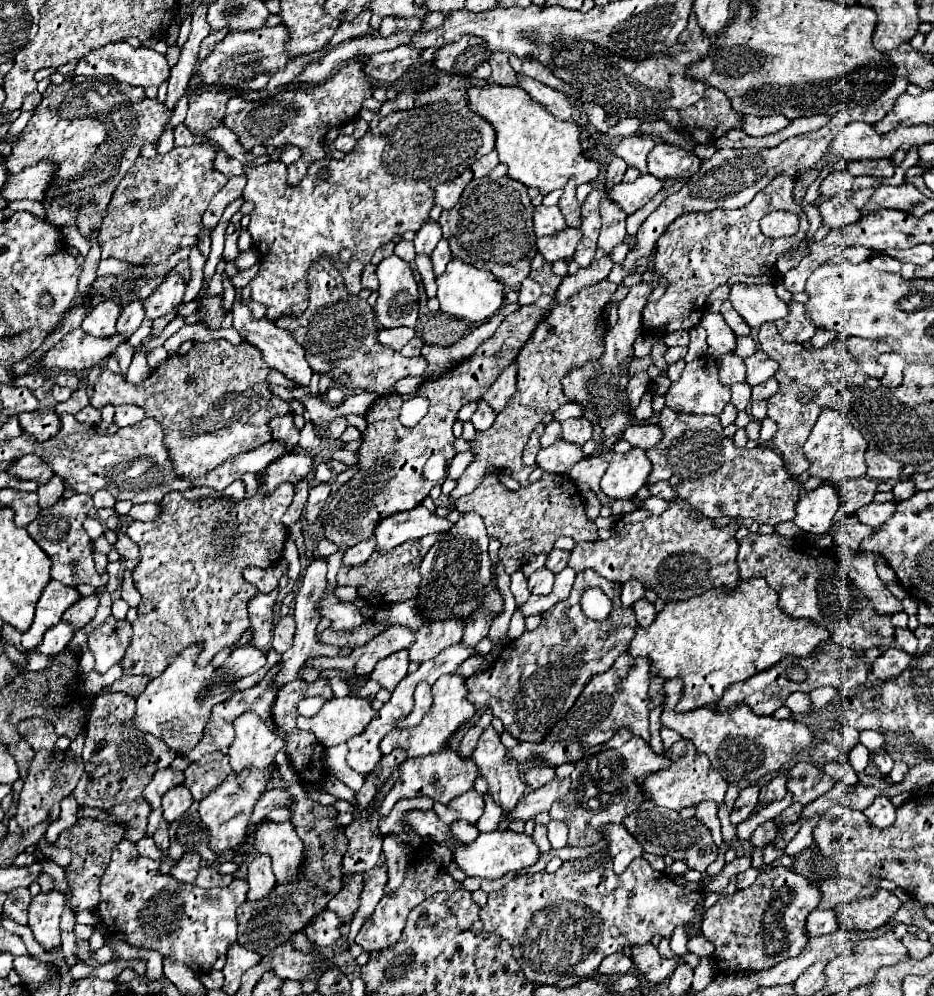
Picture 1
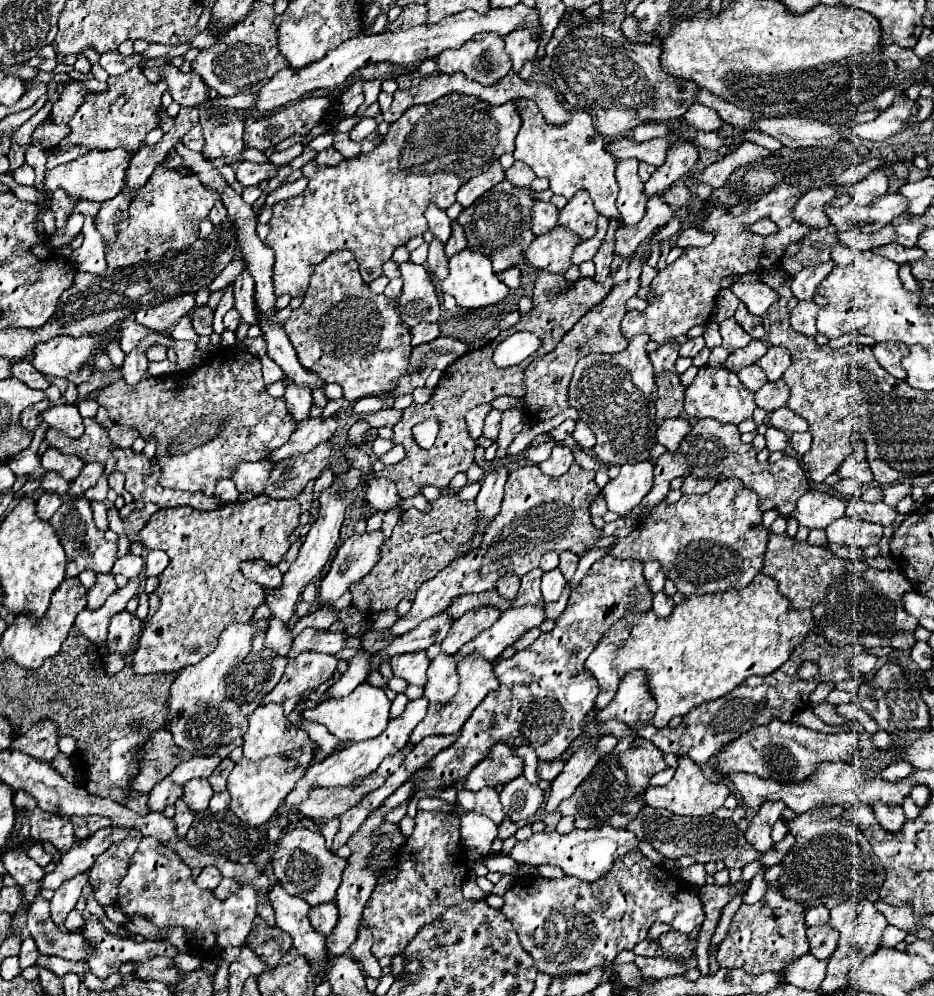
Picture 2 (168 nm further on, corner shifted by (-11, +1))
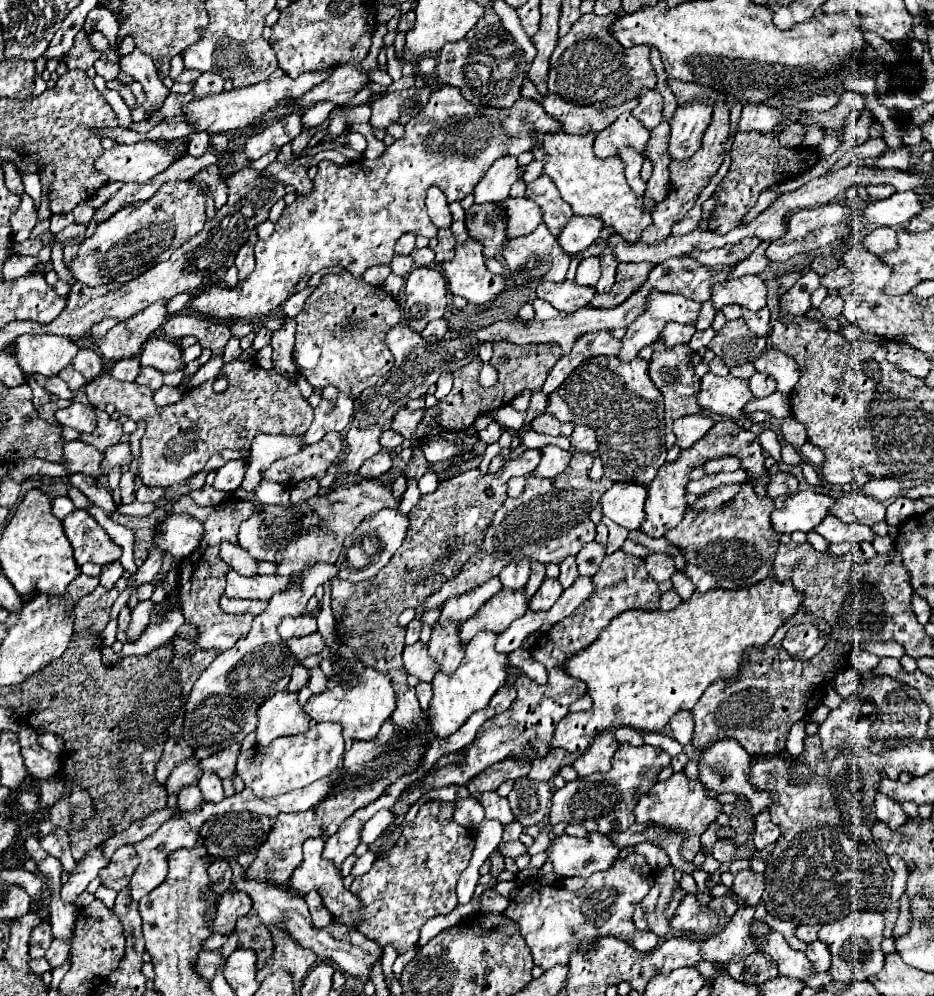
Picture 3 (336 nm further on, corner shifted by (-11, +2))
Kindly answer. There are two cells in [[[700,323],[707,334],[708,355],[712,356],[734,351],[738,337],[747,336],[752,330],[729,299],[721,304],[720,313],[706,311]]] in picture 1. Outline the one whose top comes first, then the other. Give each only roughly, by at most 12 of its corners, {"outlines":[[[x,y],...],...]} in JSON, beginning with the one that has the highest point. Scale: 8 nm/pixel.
{"outlines":[[[725,300],[720,314],[737,337],[750,334],[752,328]],[[720,313],[700,320],[708,355],[736,348],[738,337]]]}

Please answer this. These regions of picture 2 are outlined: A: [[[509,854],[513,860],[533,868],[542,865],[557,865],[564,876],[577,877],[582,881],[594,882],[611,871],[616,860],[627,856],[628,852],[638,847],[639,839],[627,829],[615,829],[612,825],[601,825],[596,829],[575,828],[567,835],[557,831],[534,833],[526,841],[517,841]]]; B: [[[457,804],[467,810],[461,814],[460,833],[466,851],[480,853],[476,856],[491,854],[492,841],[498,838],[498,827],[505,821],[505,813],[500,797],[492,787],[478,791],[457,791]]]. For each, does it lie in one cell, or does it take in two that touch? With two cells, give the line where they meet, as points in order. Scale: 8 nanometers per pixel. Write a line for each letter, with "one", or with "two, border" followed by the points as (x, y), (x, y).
A: one
B: two, border (467, 812), (471, 810), (478, 814), (484, 814), (498, 825)

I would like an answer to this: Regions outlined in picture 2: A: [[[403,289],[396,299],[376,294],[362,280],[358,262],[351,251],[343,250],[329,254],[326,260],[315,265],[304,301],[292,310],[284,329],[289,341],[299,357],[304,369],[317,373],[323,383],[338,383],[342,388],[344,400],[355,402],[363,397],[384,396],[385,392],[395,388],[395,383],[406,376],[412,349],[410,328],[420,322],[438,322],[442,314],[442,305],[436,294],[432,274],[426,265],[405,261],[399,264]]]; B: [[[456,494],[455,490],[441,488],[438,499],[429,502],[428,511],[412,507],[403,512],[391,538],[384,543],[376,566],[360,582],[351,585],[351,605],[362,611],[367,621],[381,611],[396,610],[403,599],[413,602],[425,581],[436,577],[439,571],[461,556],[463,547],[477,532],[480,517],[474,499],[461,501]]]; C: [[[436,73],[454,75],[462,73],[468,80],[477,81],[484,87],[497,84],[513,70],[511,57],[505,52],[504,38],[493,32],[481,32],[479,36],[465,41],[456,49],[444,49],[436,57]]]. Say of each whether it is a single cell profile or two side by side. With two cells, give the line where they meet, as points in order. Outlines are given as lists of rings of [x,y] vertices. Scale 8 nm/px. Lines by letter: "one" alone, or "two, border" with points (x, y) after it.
A: two, border (397, 300), (395, 306), (397, 315), (409, 328)
B: one
C: one

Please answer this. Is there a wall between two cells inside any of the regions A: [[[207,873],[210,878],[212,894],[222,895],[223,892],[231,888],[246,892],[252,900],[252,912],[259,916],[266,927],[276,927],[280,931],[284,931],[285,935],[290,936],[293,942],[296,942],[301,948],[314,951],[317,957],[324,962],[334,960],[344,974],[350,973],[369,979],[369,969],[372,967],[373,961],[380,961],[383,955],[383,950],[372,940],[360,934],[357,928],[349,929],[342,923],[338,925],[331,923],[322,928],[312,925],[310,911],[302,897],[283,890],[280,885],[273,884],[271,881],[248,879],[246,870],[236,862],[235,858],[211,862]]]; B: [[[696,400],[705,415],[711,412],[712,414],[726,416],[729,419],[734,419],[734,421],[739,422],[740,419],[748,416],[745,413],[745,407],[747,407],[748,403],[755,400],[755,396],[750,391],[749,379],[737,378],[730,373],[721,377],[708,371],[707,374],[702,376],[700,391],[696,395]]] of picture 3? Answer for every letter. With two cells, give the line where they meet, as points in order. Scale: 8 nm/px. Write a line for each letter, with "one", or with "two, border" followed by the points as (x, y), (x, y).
A: two, border (227, 859), (231, 869), (232, 887)
B: one

